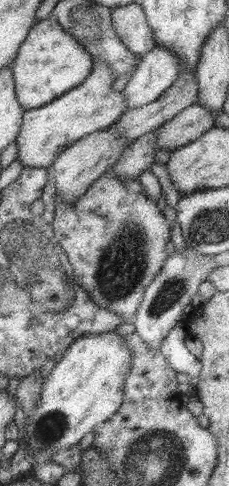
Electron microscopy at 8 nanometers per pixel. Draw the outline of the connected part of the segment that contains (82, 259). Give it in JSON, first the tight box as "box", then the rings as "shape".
{"box":[50,172,170,324],"shape":[[[104,172],[74,201],[59,200],[55,196],[53,220],[50,224],[57,242],[73,267],[75,282],[98,306],[108,309],[120,321],[134,324],[138,304],[143,300],[145,287],[160,271],[164,261],[164,249],[170,239],[170,227],[154,198],[146,195],[139,179],[120,181],[116,175]]]}

